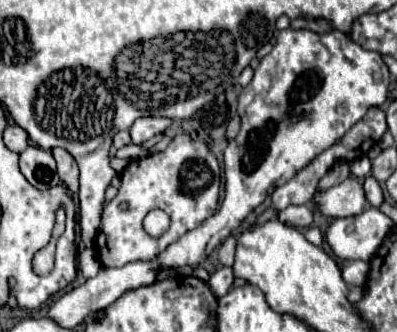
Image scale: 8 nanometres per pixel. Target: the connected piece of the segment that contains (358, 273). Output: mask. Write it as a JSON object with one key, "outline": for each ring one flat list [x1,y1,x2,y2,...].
{"outline":[[351,261,347,267,343,267,343,279,347,285,365,285,369,273,369,263,365,261]]}

